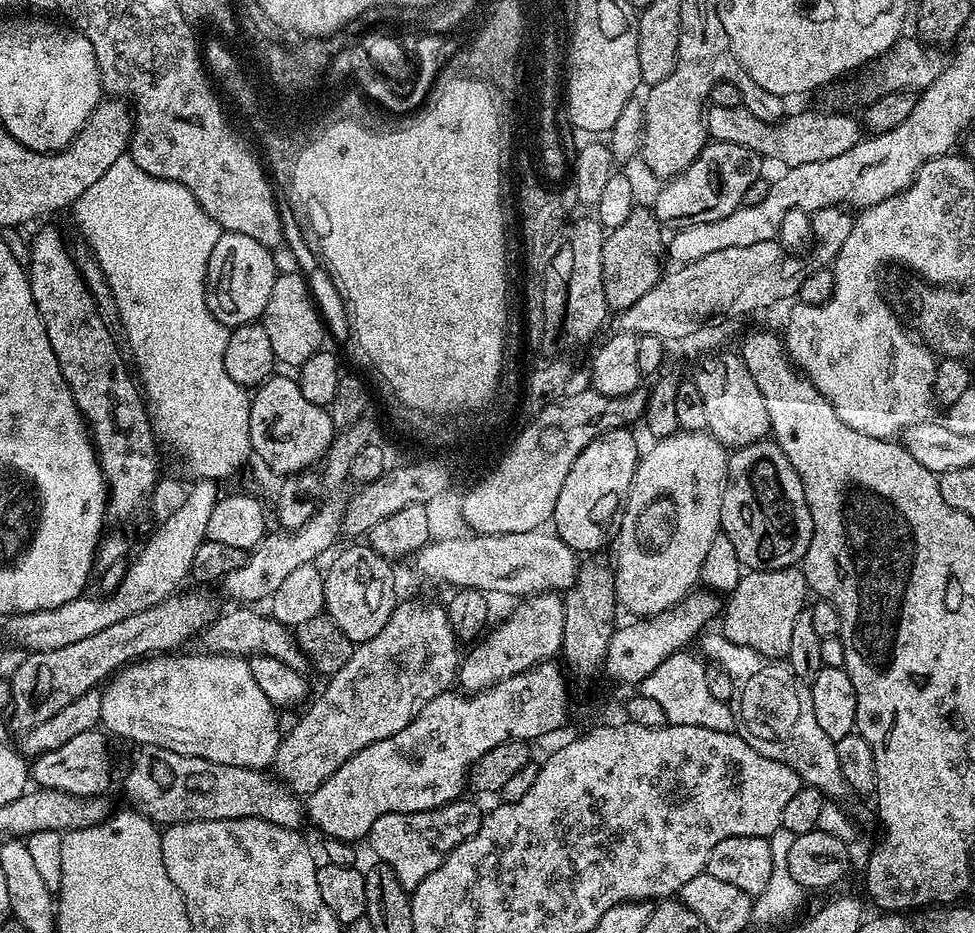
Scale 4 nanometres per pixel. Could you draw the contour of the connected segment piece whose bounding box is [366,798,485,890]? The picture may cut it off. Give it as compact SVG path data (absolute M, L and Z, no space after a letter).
M461 798L438 806L434 810L421 812L391 812L382 814L374 826L370 826L366 840L372 843L375 859L381 864L390 866L402 886L409 890L416 888L422 878L434 874L438 866L466 838L478 834L478 826L484 821L485 813L469 798Z

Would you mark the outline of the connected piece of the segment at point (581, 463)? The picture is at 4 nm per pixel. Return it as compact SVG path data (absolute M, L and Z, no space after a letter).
M627 427L604 432L570 466L566 482L558 494L558 506L554 506L551 523L556 535L566 542L577 554L600 554L618 536L618 521L632 489L636 467L642 455L642 448L636 445L636 436Z

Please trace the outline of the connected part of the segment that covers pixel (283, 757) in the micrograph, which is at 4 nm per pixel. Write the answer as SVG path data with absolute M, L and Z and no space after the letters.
M424 600L397 603L390 614L390 622L386 622L374 638L353 647L350 662L346 662L346 666L342 666L342 670L333 676L327 677L328 685L321 690L320 697L303 709L304 716L302 712L289 732L283 733L274 761L275 775L297 794L318 790L318 786L322 786L322 782L326 782L326 778L342 766L342 762L354 758L358 750L366 750L366 746L382 742L382 738L390 738L390 734L398 734L398 730L405 728L422 710L422 706L430 702L430 698L449 691L458 680L462 659L460 648L461 641L456 639L447 611L441 605L439 608Z

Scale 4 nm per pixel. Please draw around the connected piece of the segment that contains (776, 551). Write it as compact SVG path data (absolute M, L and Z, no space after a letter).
M775 439L759 440L729 455L720 527L734 544L745 569L753 572L782 570L803 561L814 522L810 518L810 506L806 506L802 482Z

